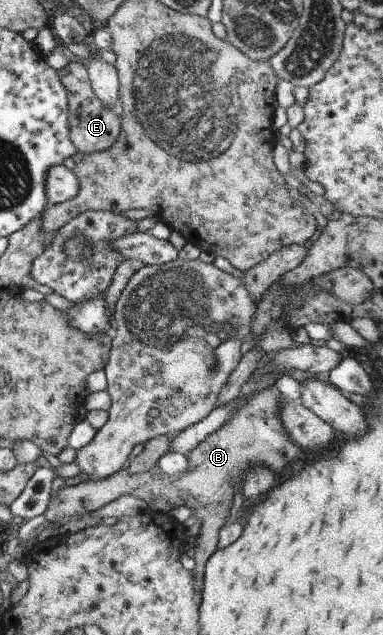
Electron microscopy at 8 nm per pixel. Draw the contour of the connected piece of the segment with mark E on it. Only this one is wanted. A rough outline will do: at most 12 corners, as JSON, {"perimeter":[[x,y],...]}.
{"perimeter":[[68,56],[56,71],[66,92],[75,152],[112,148],[120,110],[96,98],[85,61]]}

